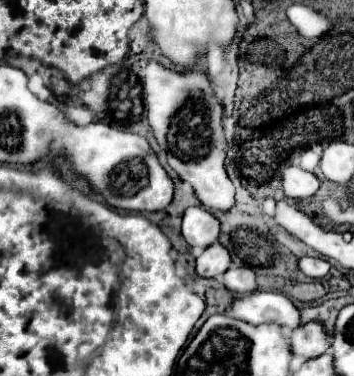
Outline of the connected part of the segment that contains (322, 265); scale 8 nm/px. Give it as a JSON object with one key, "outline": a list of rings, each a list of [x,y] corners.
{"outline":[[[301,257],[297,265],[299,265],[303,275],[313,277],[313,279],[325,277],[329,273],[329,263],[325,259],[321,259],[321,257]]]}

